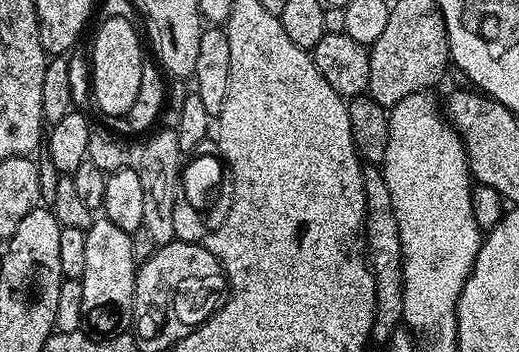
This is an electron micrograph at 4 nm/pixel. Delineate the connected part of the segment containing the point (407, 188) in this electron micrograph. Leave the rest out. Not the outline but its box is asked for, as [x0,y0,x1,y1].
[380,91,484,335]

